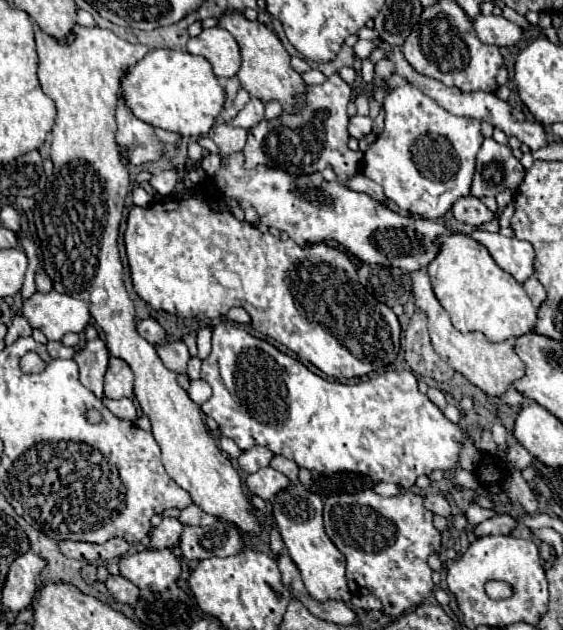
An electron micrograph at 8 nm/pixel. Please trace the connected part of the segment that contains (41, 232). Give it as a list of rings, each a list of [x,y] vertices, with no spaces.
[[[77,25],[75,35],[71,45],[61,45],[43,31],[35,31],[39,57],[37,77],[43,93],[53,99],[57,107],[57,121],[51,131],[51,161],[55,169],[43,193],[35,195],[33,209],[43,269],[51,277],[55,291],[87,301],[95,323],[105,333],[109,353],[133,369],[135,399],[151,419],[153,437],[161,447],[169,477],[183,487],[205,513],[233,523],[243,535],[257,537],[263,525],[257,515],[253,515],[239,473],[211,439],[201,419],[201,407],[191,401],[189,393],[179,385],[177,373],[167,369],[155,347],[137,333],[135,305],[123,285],[117,237],[125,197],[129,193],[129,171],[119,159],[115,141],[115,105],[121,69],[141,61],[149,47],[131,45],[101,27],[85,29]]]

